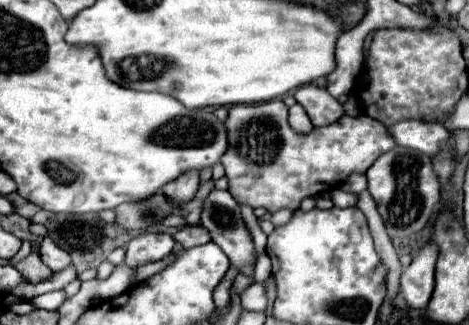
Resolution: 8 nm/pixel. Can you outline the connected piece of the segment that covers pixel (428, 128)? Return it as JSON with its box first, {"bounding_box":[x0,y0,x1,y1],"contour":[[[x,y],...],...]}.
{"bounding_box":[388,120,450,156],"contour":[[[402,120],[388,126],[390,136],[398,146],[420,150],[428,156],[438,154],[440,142],[444,142],[450,132],[440,124],[424,124],[418,120]]]}

